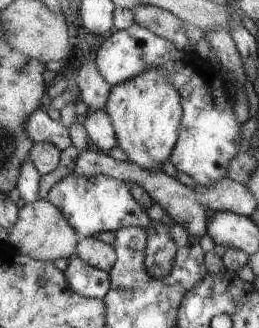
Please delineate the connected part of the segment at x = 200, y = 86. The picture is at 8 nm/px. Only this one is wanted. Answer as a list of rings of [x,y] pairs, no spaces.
[[[134,22],[130,27],[112,33],[110,37],[102,41],[102,45],[96,51],[95,64],[99,74],[111,85],[122,83],[124,80],[133,78],[144,70],[150,68],[162,68],[167,78],[174,84],[181,97],[183,116],[177,131],[177,140],[172,148],[169,161],[177,170],[187,173],[197,184],[207,186],[219,179],[228,177],[228,162],[238,154],[238,141],[240,141],[241,123],[236,121],[233,113],[233,105],[226,89],[226,81],[221,68],[212,64],[207,59],[201,58],[194,51],[182,51],[174,47],[167,39],[152,33]]]

